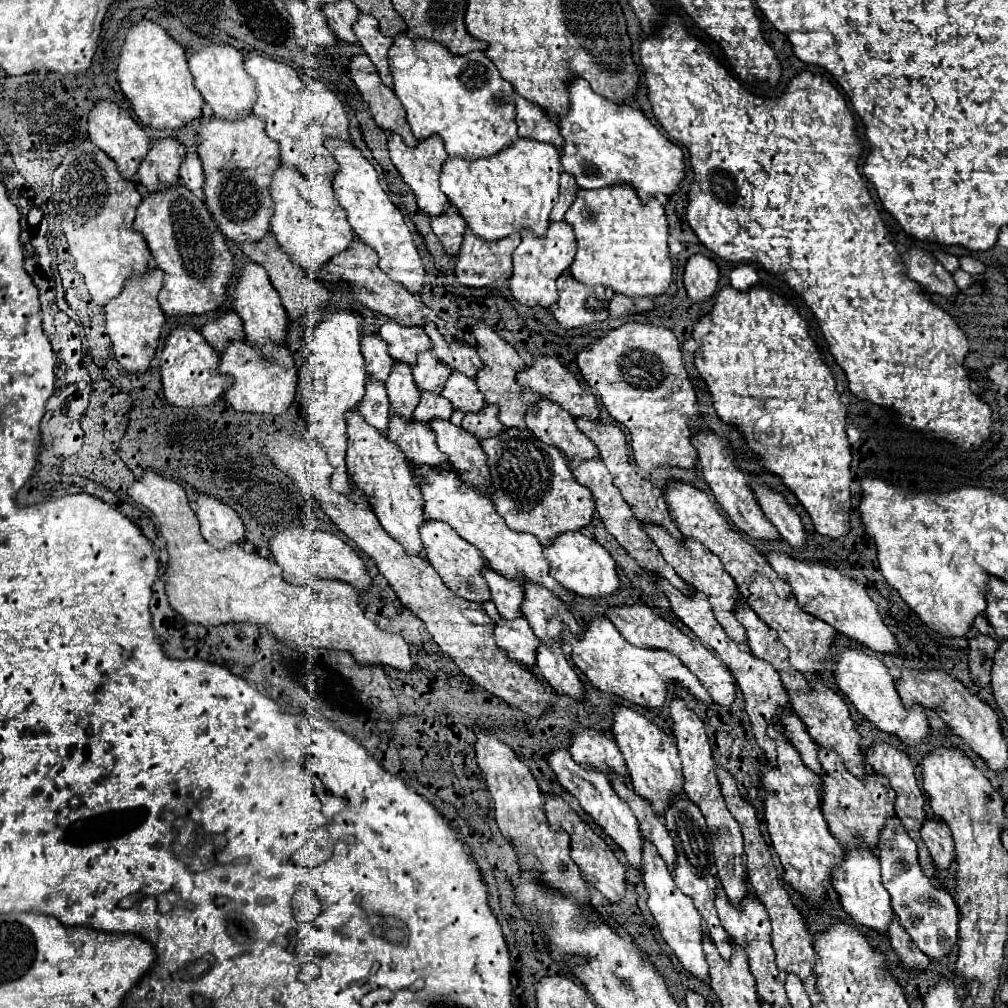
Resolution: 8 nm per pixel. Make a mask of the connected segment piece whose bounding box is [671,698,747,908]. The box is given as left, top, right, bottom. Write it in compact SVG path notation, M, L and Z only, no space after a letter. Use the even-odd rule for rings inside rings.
M675 698L671 702L671 718L673 718L673 734L677 738L677 748L679 748L679 758L683 762L683 776L685 776L685 794L687 798L699 806L701 814L707 820L707 826L711 830L713 838L713 854L715 854L715 866L717 866L717 876L723 884L723 890L729 898L729 902L739 908L745 894L747 894L747 880L745 880L745 866L743 866L743 838L739 824L731 816L731 812L725 806L721 786L715 774L715 760L711 754L709 740L703 730L703 722L695 712L691 712L683 700Z

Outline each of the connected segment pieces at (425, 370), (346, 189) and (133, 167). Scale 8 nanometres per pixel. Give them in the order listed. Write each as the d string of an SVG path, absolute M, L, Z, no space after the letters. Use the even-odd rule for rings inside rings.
M431 350L427 354L419 354L419 358L413 366L415 386L423 392L441 394L449 376L451 376L451 372L447 370L447 366L439 366L439 362L435 362L435 356L431 354Z
M327 140L327 148L335 154L335 162L339 164L339 172L333 180L335 196L343 210L347 210L347 218L355 234L377 252L379 268L389 274L395 282L399 282L411 294L419 294L425 282L425 270L421 264L421 256L413 244L411 232L403 220L403 214L393 206L389 196L383 192L375 168L363 158L361 150L343 140Z
M99 102L93 106L93 110L89 112L89 140L101 148L119 168L119 174L125 180L133 180L137 174L137 168L141 164L141 160L147 156L151 142L145 134L145 130L129 116L127 110L119 108L113 102Z

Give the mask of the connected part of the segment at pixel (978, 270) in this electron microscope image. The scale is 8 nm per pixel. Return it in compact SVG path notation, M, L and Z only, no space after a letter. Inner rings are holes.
M971 256L961 258L961 268L971 276L987 276L987 266L983 262L971 258Z

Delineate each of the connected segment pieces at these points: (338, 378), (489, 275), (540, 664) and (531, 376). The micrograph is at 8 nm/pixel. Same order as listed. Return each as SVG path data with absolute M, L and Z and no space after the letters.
M329 310L323 314L323 322L307 334L309 340L309 370L315 384L315 394L305 410L305 434L309 440L319 444L329 464L335 468L331 474L331 488L341 494L351 494L351 480L345 464L347 436L345 436L345 412L355 410L365 396L367 374L363 374L363 356L361 356L361 334L357 320L343 310Z
M465 232L461 254L457 258L457 268L455 268L457 282L467 288L501 288L511 276L511 262L513 262L511 254L519 246L519 242L521 242L519 234L503 238L503 242L483 242L481 238L475 238L475 234Z
M541 644L537 650L537 674L557 692L573 700L583 700L585 690L577 672L569 666L559 644Z
M537 356L537 358L535 358L535 364L533 364L531 368L527 368L525 372L519 372L517 382L519 382L521 386L529 388L533 394L539 394L539 396L543 396L543 398L547 398L547 400L559 404L559 406L561 406L563 410L567 410L573 418L589 418L589 420L595 420L595 422L599 420L599 422L601 422L601 418L599 418L599 406L597 406L595 396L593 396L591 392L587 392L587 390L577 382L577 378L575 378L571 372L567 372L567 370L559 364L559 360L553 358L553 356Z

